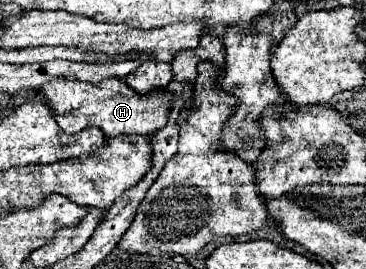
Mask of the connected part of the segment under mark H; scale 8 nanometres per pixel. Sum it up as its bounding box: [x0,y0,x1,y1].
[40,78,170,138]

